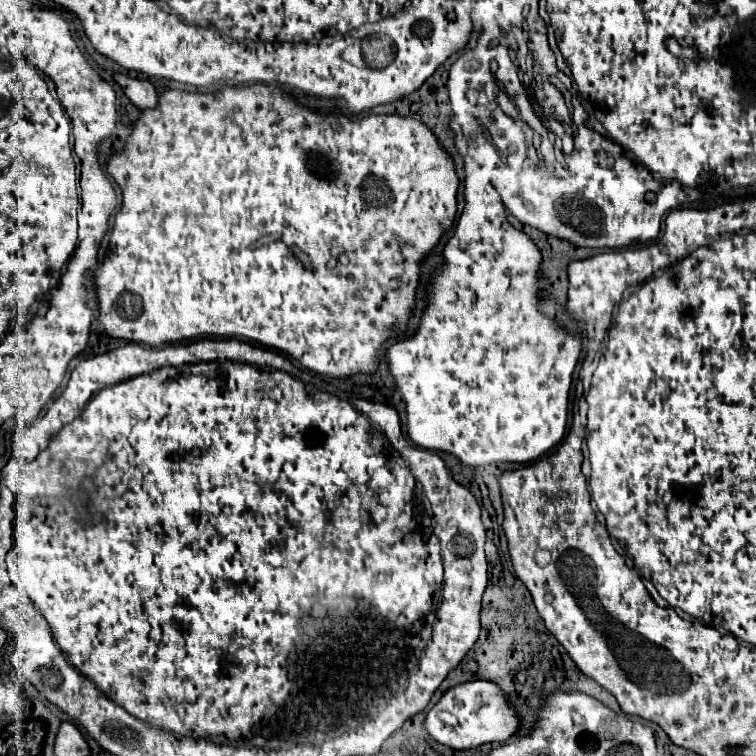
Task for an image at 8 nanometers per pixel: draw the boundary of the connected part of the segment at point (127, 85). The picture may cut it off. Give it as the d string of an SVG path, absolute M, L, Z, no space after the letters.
M116 74L116 82L120 84L124 94L132 100L132 104L138 110L156 108L158 94L148 80L138 80L138 78L128 78L128 76L122 76L122 74Z

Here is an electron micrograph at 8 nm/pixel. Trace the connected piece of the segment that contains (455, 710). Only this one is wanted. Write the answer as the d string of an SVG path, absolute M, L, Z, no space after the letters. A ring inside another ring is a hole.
M474 680L466 684L458 684L450 688L438 704L428 712L422 728L442 746L454 750L468 750L488 742L506 742L518 728L516 714L506 700L506 694L496 688L496 684L488 680ZM444 716L452 716L454 720L444 720Z

